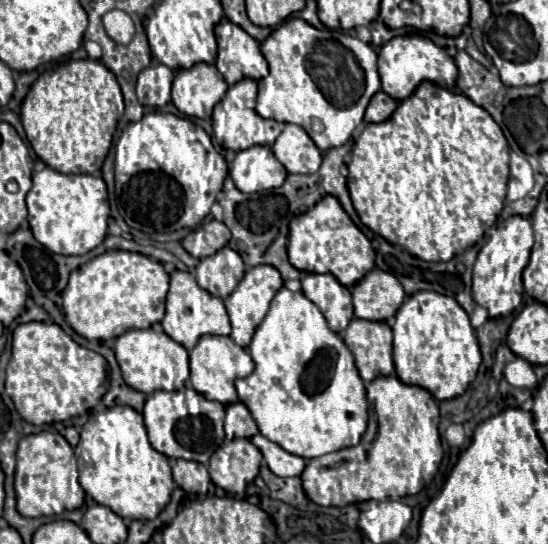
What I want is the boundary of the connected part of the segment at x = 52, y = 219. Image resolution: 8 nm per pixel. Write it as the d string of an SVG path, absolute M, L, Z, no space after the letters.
M44 168L32 176L32 188L26 194L28 222L34 238L56 254L86 254L102 244L110 216L108 192L102 178L66 176L54 168Z

